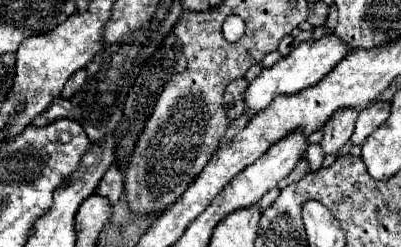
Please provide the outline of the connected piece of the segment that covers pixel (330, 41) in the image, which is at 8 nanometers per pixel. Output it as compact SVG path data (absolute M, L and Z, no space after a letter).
M325 34L319 40L307 40L301 42L299 46L295 46L287 56L283 56L275 66L265 68L247 88L245 92L245 104L247 104L247 114L255 116L259 110L267 108L271 104L271 100L279 94L293 94L299 92L303 88L309 88L313 84L317 84L323 76L327 76L337 62L341 62L347 56L349 48L347 44L335 36L335 34Z

